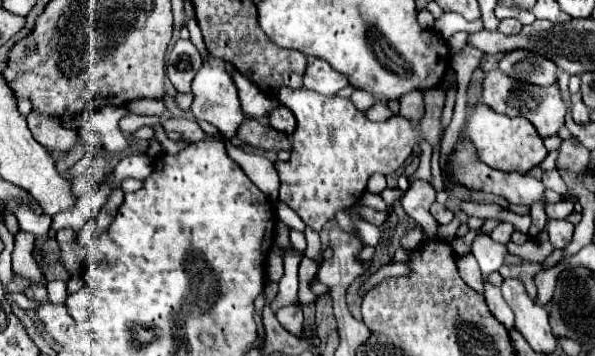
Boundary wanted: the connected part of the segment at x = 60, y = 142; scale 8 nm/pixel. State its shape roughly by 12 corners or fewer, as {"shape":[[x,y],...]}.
{"shape":[[30,112],[28,128],[52,150],[68,152],[76,132],[60,118]]}

